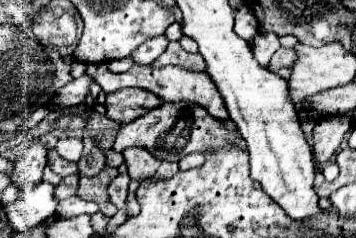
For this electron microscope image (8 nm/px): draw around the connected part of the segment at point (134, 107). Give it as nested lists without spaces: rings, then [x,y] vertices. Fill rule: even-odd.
[[[123,88],[117,92],[107,94],[105,106],[107,106],[107,118],[119,122],[119,124],[127,124],[143,114],[147,114],[149,110],[157,108],[159,104],[163,104],[163,100],[147,90],[139,90],[139,88]]]

